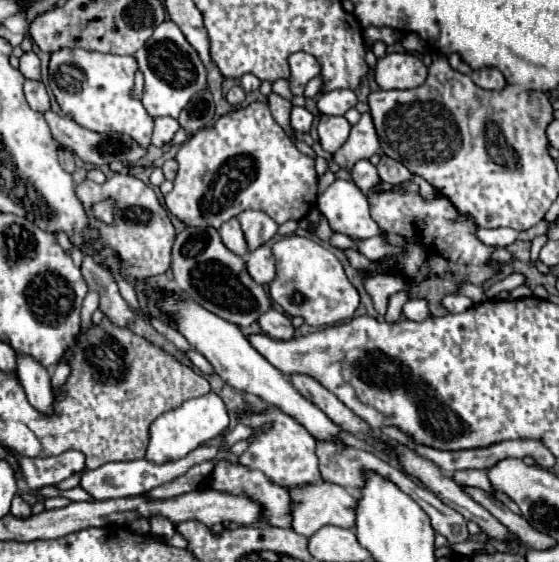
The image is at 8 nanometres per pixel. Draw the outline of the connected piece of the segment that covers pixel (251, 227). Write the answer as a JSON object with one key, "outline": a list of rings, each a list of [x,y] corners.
{"outline":[[[248,210],[248,212],[238,214],[238,220],[242,224],[244,238],[246,238],[250,252],[254,252],[258,246],[264,246],[266,242],[270,242],[278,230],[278,224],[264,212]]]}

